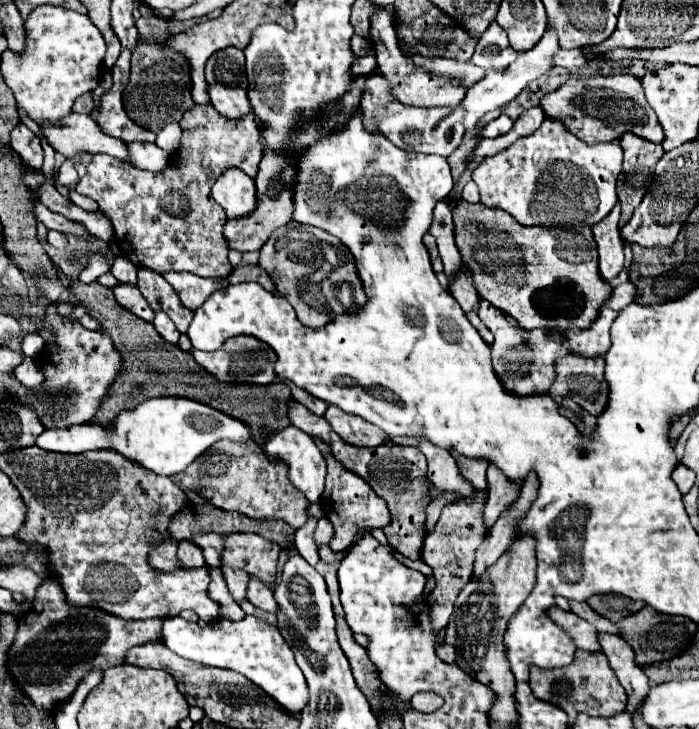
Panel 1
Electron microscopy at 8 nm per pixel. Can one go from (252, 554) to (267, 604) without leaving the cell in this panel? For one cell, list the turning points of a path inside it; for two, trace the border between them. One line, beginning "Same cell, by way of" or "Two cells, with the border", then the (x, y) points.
Two cells, with the border (245, 599), (247, 583), (252, 578), (257, 578), (258, 580), (260, 580), (260, 582), (265, 583), (266, 586), (272, 588)

